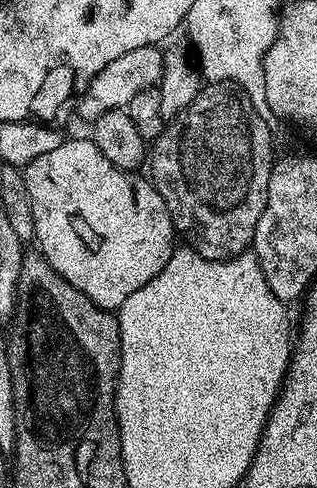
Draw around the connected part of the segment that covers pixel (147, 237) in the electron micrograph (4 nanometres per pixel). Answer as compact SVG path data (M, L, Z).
M90 138L63 139L56 150L27 164L24 173L32 218L35 220L37 251L52 266L52 270L56 270L56 274L63 276L96 306L117 310L128 294L140 290L140 286L152 282L152 278L164 270L176 247L176 233L168 206L164 206L164 198L145 175L138 176L142 174L112 166L112 162L104 158Z

